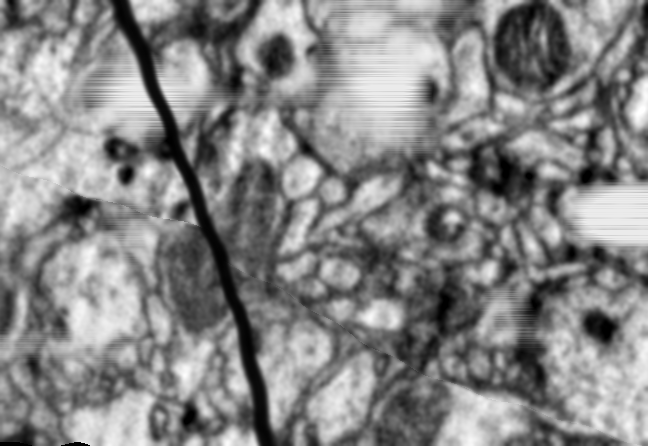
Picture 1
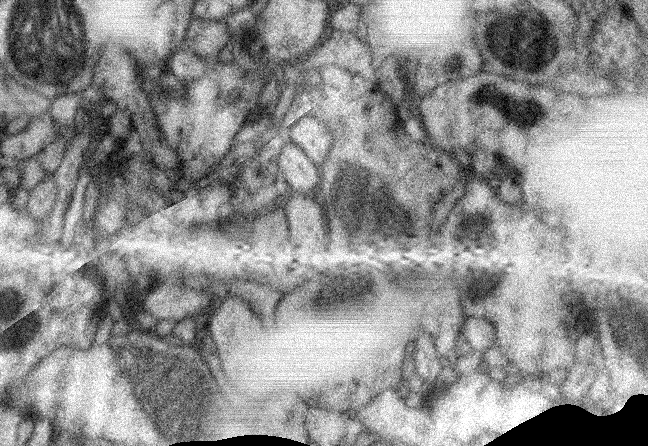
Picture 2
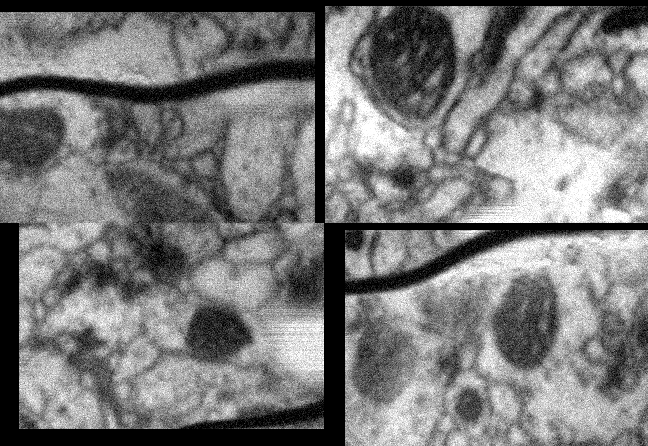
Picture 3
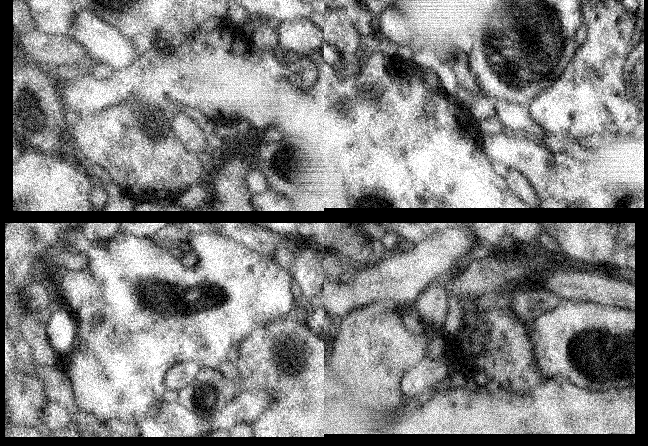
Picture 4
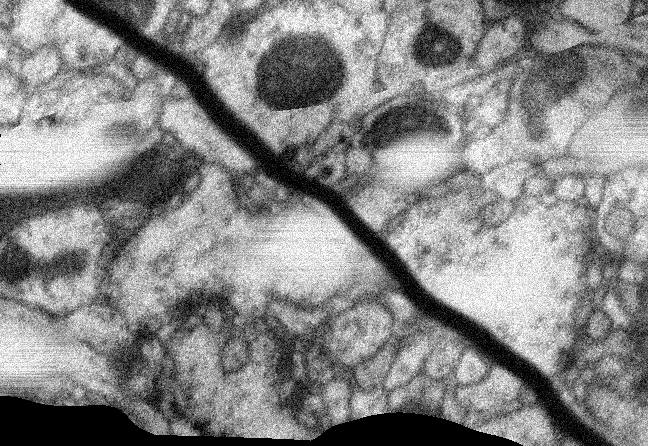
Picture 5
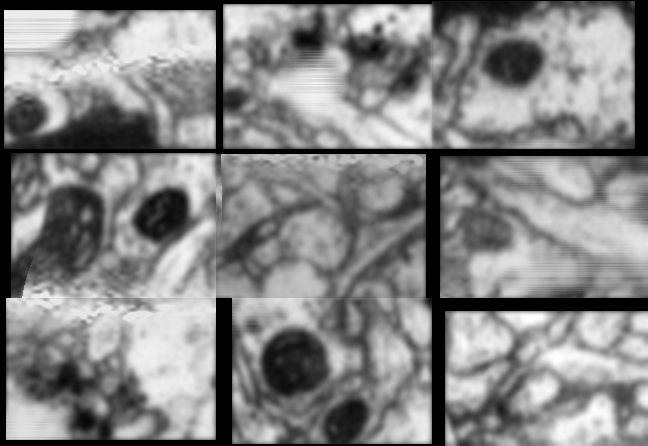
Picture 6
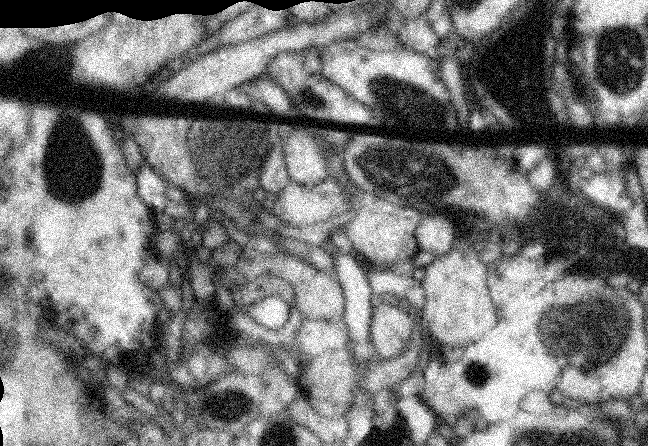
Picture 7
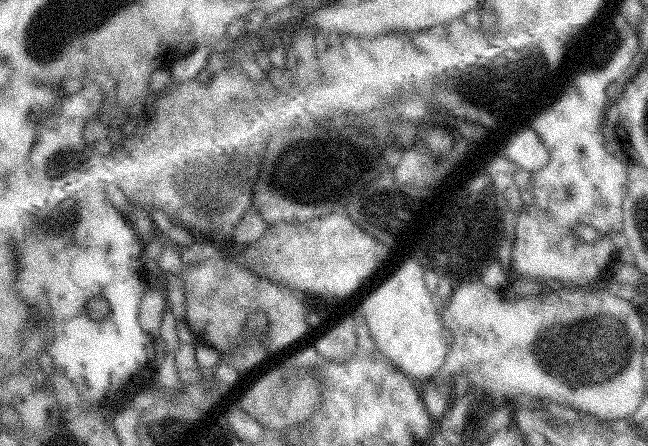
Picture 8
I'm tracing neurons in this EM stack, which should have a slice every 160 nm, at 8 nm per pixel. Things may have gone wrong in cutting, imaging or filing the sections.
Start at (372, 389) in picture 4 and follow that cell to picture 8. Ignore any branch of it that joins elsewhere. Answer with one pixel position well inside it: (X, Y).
(405, 326)

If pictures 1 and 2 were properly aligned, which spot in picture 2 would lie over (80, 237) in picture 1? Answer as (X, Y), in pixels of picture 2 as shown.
(517, 209)

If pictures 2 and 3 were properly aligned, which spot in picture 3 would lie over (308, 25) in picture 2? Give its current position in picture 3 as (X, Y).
(53, 280)

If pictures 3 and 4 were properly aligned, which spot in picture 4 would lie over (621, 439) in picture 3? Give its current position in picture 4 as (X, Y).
(49, 410)

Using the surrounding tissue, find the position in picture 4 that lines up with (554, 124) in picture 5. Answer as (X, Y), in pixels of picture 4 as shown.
(140, 161)

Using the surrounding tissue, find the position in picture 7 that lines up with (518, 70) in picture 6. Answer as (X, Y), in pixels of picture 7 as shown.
(574, 336)

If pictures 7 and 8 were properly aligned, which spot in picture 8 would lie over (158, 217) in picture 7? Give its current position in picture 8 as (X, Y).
(141, 247)

